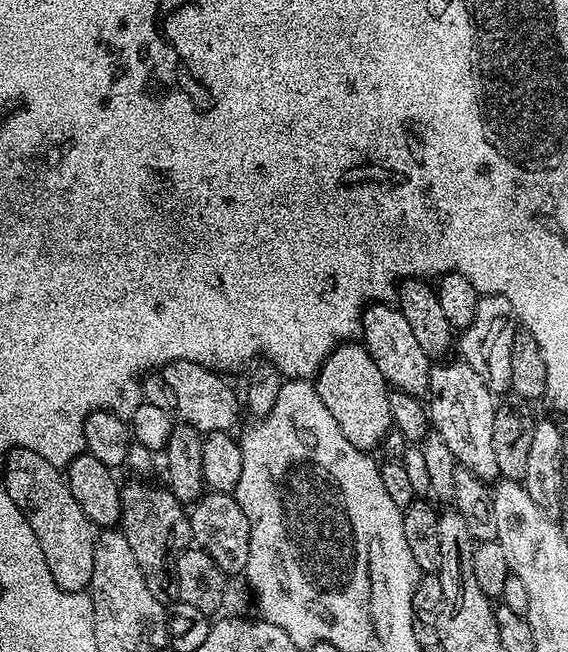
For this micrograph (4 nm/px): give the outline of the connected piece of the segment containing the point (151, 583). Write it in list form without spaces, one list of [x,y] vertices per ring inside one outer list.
[[[136,480],[133,484],[124,484],[120,490],[120,522],[119,531],[124,533],[126,542],[130,542],[130,550],[134,550],[134,558],[138,558],[138,566],[142,570],[142,578],[146,578],[146,586],[150,589],[150,594],[158,598],[158,602],[169,605],[177,599],[176,594],[176,558],[178,547],[176,548],[176,531],[180,524],[187,525],[190,516],[185,505],[178,502],[178,498],[168,490],[167,487],[158,485],[143,484]]]

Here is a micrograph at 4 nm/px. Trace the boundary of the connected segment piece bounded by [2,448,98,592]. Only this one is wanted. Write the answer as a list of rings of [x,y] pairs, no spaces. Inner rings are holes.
[[[25,448],[12,449],[2,468],[8,497],[27,516],[35,547],[46,558],[46,566],[50,566],[50,574],[54,574],[54,582],[67,592],[85,591],[94,574],[94,546],[98,532],[90,518],[86,518],[82,506],[78,506],[65,473],[46,462],[42,454],[34,454],[34,450]]]

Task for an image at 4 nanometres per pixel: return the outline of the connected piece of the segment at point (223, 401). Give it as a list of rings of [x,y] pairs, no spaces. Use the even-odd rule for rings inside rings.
[[[175,360],[173,364],[165,364],[162,369],[164,384],[172,395],[171,407],[176,407],[175,415],[183,423],[193,424],[201,434],[209,432],[227,432],[235,429],[236,419],[242,416],[242,404],[236,401],[236,392],[223,380],[219,371],[204,368],[194,362]]]

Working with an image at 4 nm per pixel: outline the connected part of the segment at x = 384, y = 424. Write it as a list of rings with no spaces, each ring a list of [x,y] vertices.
[[[341,342],[324,360],[320,371],[314,377],[316,393],[322,398],[326,410],[334,414],[346,442],[350,442],[356,448],[365,450],[379,449],[388,434],[394,427],[390,414],[390,398],[388,397],[390,386],[386,378],[382,378],[382,370],[374,366],[374,358],[370,358],[367,348],[360,342]]]

